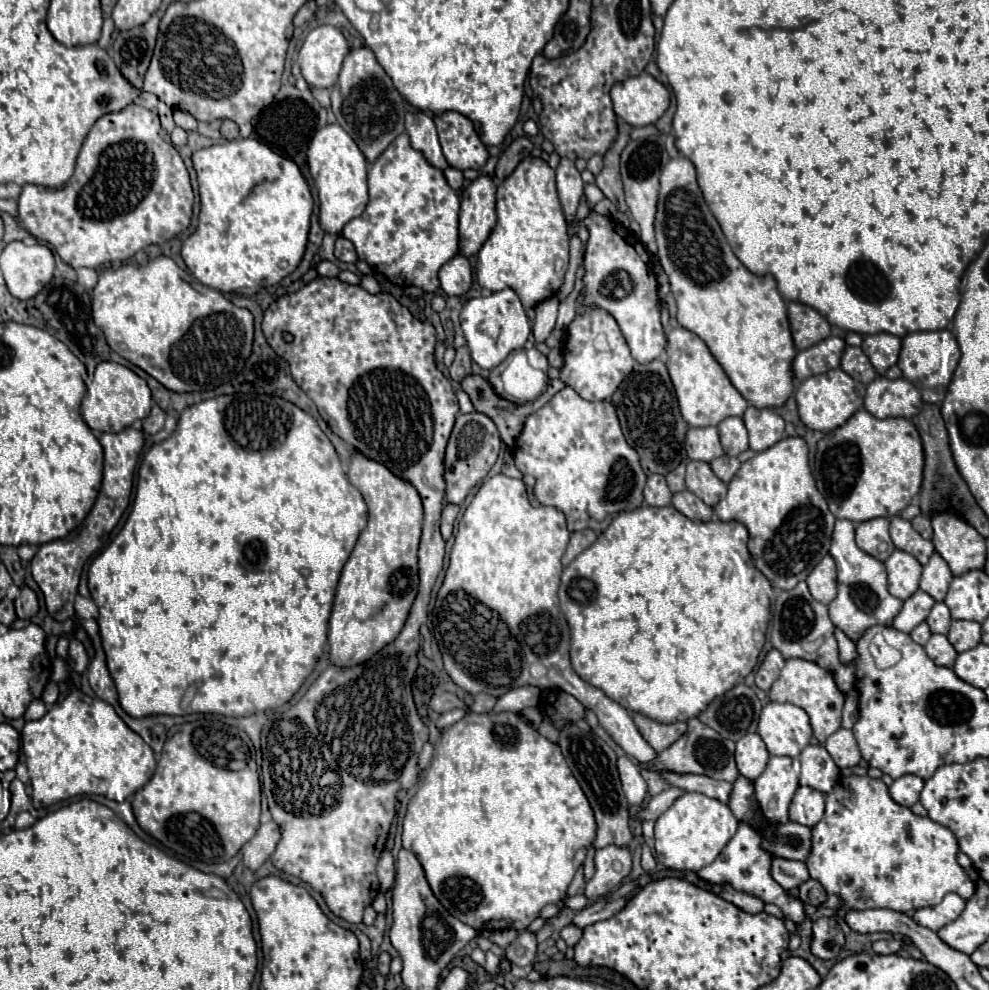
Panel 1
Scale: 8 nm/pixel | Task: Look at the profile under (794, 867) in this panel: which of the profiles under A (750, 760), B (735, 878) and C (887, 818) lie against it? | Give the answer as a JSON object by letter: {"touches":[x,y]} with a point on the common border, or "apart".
{"A":"apart","B":{"touches":[774,878]},"C":{"touches":[808,870]}}

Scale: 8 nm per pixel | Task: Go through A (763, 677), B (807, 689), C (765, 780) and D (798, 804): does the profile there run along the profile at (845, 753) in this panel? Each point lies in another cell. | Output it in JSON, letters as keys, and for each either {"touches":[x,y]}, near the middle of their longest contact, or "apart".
{"A":"apart","B":{"touches":[831,734]},"C":"apart","D":"apart"}

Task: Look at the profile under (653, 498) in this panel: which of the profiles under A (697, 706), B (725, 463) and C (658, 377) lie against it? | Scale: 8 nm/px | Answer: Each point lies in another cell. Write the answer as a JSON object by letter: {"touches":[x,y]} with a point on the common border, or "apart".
{"A":{"touches":[658,506]},"B":"apart","C":{"touches":[656,473]}}

